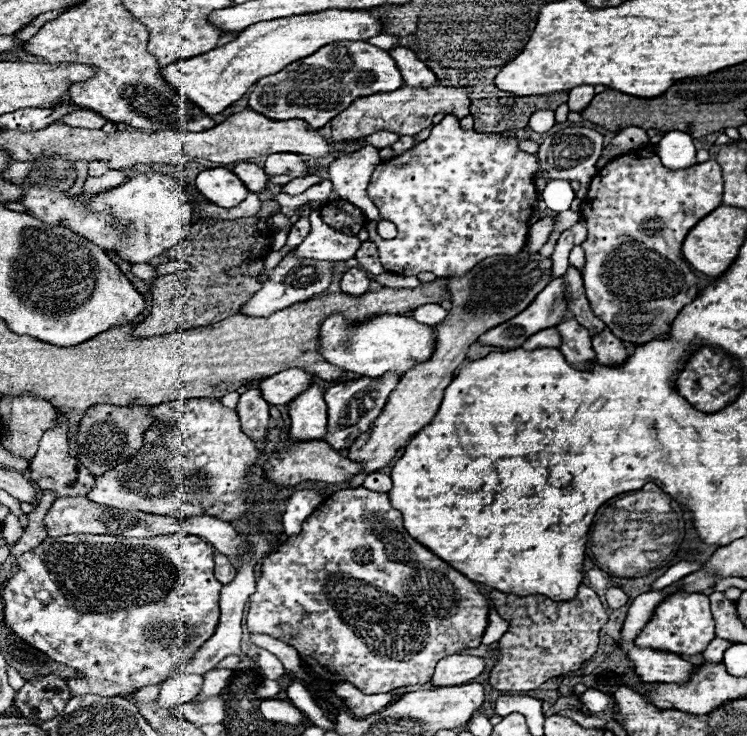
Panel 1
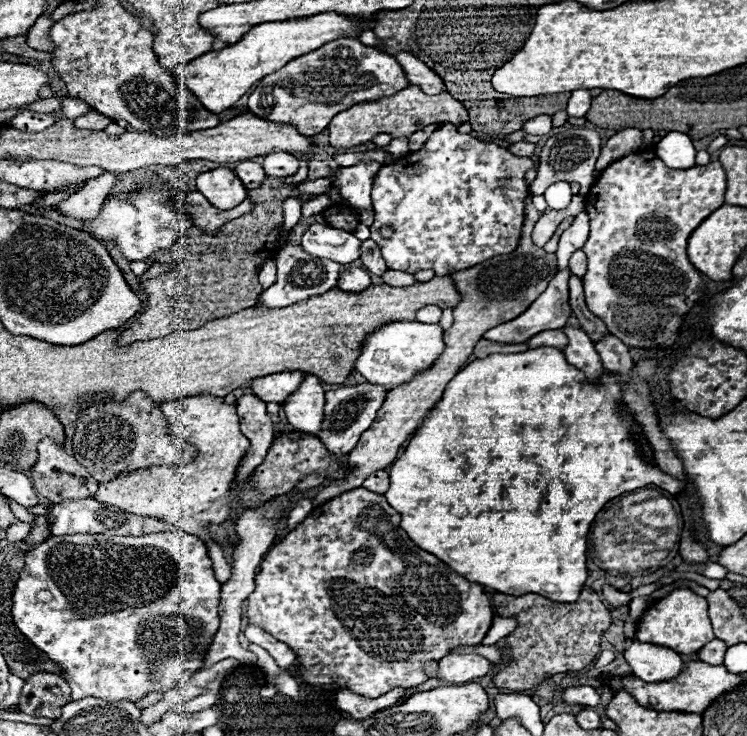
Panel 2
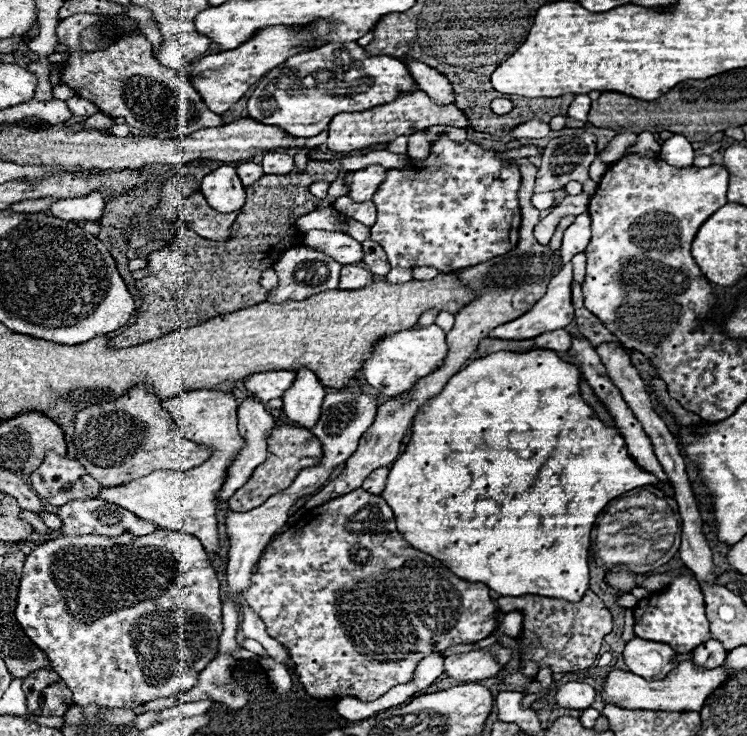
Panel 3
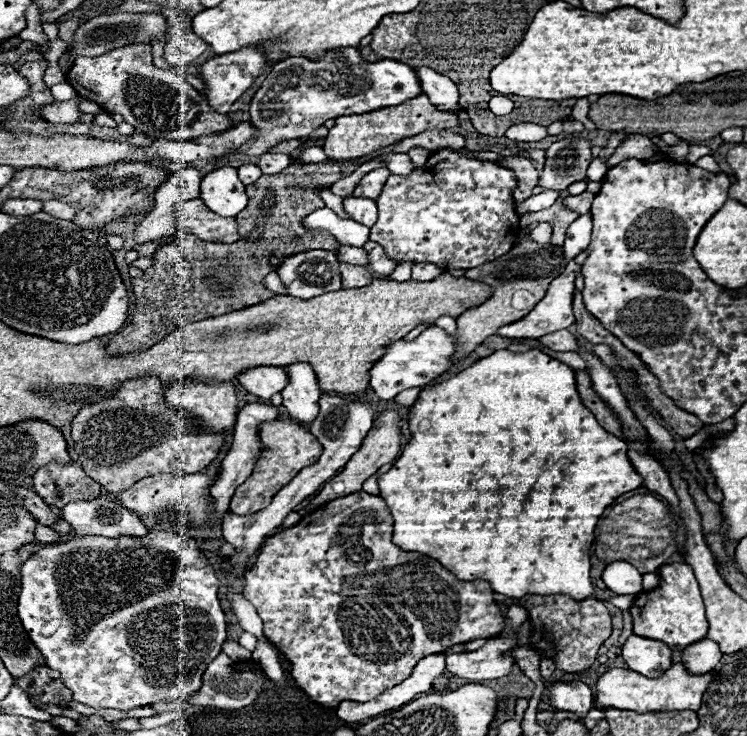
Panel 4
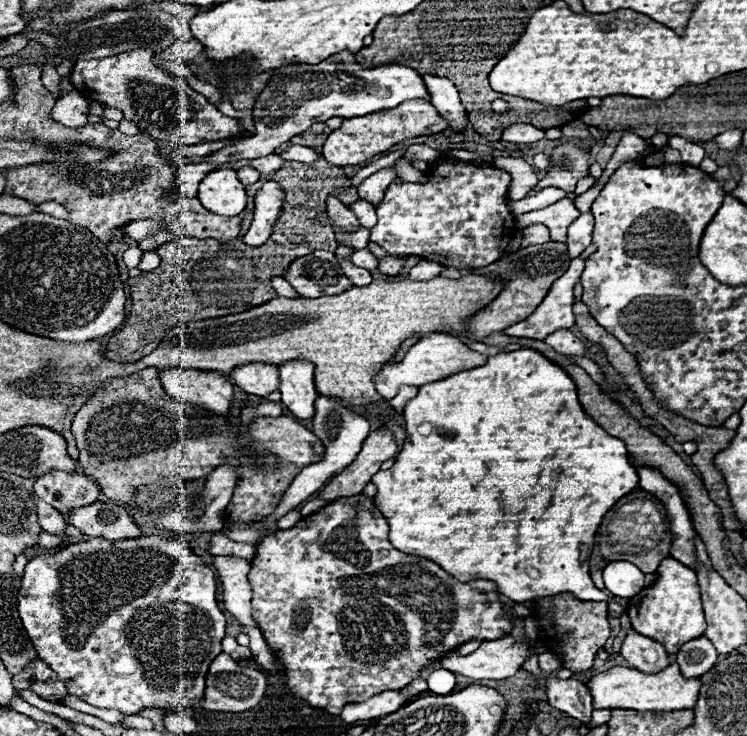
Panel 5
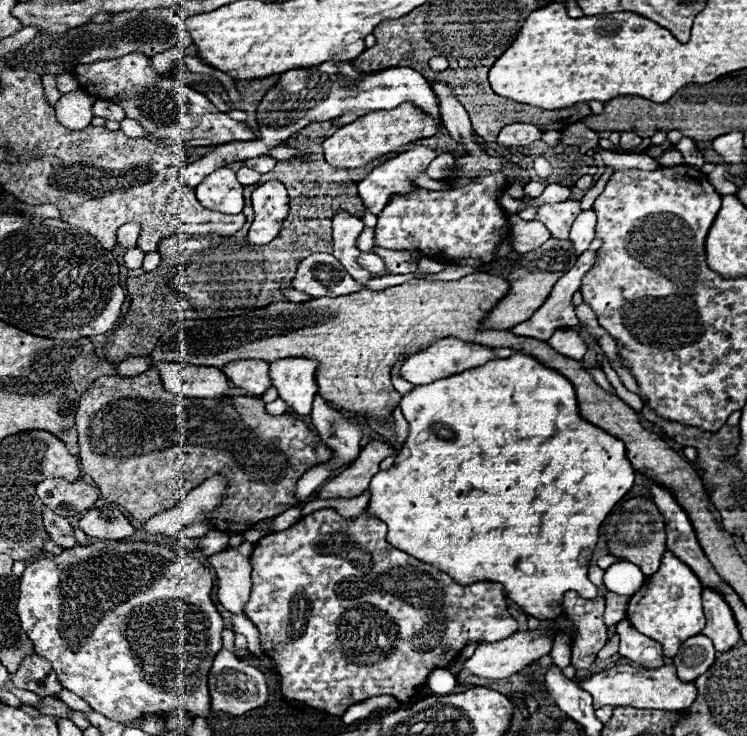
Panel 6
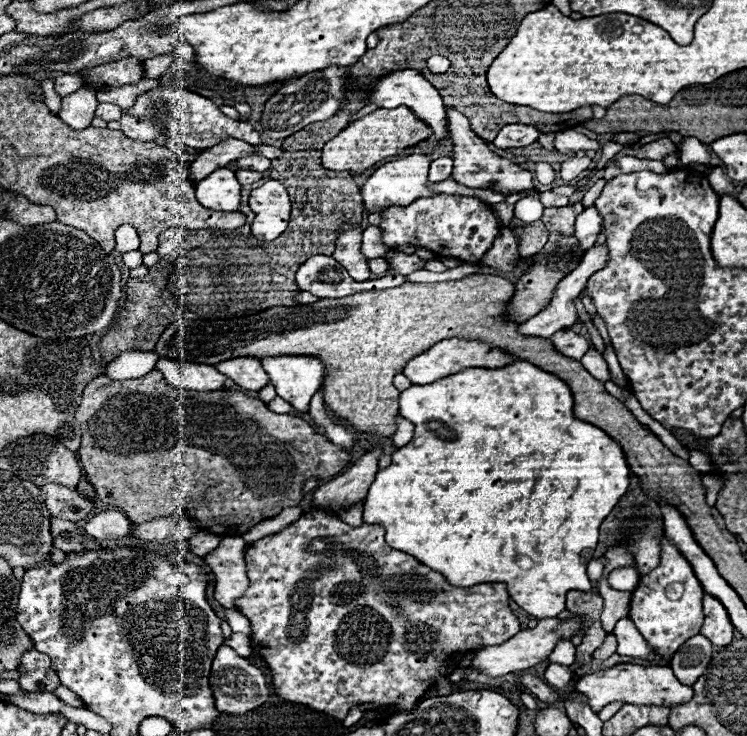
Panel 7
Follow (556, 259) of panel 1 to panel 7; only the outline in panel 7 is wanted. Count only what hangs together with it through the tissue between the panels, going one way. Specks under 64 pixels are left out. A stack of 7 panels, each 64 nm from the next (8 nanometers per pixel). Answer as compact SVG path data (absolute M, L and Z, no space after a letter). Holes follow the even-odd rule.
M585 209L575 221L574 236L580 240L580 246L590 248L596 244L600 234L602 217L597 209Z

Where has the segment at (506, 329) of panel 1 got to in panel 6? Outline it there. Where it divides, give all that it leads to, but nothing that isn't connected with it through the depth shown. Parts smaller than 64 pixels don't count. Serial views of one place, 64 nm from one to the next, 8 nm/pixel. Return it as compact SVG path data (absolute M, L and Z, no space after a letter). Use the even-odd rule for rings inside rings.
M586 250L584 254L580 254L580 258L576 260L576 266L568 270L562 276L562 280L554 284L554 290L548 296L548 300L534 312L532 318L516 324L512 332L518 336L548 340L556 330L576 326L578 318L574 314L572 296L574 292L580 290L582 276L586 276L586 272L594 266L594 260L596 260L596 254L592 250Z

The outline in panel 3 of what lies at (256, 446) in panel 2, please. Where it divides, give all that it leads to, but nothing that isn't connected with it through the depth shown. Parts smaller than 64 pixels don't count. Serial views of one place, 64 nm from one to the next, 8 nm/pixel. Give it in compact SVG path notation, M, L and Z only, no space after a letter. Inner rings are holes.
M246 398L238 408L238 432L244 438L242 452L234 456L234 464L230 464L230 476L222 492L218 492L218 500L226 502L246 480L252 476L254 468L266 460L266 434L274 426L274 416L262 402Z

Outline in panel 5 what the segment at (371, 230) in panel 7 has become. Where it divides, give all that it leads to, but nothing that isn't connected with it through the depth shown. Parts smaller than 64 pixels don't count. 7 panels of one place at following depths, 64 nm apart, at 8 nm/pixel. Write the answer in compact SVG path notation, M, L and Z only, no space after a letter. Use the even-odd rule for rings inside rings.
M358 228L358 230L352 232L350 236L346 236L346 234L342 234L342 232L336 232L336 238L342 240L342 242L346 242L348 246L360 250L360 248L366 248L366 246L370 244L370 234L368 234L368 232L370 232L368 228Z

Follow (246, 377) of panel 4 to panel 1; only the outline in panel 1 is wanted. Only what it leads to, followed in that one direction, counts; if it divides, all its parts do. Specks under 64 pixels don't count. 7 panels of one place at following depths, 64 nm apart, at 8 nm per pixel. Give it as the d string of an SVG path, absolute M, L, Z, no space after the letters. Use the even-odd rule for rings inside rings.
M290 368L260 380L258 390L268 404L284 406L284 404L290 404L300 392L304 392L310 386L310 382L312 382L312 374L298 368Z

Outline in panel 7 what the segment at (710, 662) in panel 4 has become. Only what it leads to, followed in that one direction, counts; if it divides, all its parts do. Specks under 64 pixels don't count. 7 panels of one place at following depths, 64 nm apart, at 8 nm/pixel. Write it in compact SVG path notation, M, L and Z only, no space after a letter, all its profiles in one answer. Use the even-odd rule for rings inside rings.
M698 634L698 636L686 640L686 644L682 644L682 648L678 648L678 652L672 656L670 668L674 670L674 676L682 684L692 686L706 670L710 658L712 658L712 644L710 644L710 640L706 640L704 636Z

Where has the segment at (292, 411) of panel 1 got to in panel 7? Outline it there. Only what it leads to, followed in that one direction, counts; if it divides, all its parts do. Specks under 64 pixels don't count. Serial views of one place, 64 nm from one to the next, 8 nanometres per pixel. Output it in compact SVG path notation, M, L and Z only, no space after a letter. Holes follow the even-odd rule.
M268 356L258 358L282 396L294 410L306 412L310 398L322 386L326 366L316 356Z

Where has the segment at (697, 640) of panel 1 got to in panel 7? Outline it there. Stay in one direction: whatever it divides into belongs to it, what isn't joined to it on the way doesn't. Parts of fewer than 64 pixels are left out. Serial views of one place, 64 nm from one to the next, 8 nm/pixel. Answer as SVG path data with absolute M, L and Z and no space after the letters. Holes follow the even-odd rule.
M660 538L660 562L648 574L640 574L638 588L632 592L630 604L630 618L634 620L636 628L650 644L656 654L670 656L674 654L688 638L696 636L702 622L702 596L704 590L694 576L690 562L680 554L680 550L670 542L670 538Z

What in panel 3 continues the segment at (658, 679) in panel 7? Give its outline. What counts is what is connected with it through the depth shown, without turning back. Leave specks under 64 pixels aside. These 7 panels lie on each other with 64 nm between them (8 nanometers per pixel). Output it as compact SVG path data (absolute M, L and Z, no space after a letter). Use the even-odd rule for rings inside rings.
M690 660L680 662L674 672L668 672L662 680L646 680L642 676L636 676L626 670L612 670L602 686L600 698L606 704L614 704L628 710L670 710L670 712L700 712L704 706L704 700L710 696L712 690L718 688L718 684L726 682L728 674L722 668L714 670L700 670Z

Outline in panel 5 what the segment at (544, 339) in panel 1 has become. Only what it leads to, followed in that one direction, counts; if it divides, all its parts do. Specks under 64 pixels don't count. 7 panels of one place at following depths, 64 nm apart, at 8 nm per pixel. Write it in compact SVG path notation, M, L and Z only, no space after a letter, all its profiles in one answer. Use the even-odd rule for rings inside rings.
M558 330L558 332L550 334L544 342L546 342L548 346L552 346L558 354L584 356L584 344L582 344L580 338L576 338L570 330Z

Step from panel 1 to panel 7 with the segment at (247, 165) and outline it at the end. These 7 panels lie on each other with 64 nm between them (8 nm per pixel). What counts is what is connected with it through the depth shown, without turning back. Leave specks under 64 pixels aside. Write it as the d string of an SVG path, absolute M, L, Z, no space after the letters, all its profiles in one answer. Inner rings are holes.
M238 170L238 172L236 172L236 178L238 178L238 182L244 186L244 184L252 184L252 182L262 180L262 172L254 172L254 170Z

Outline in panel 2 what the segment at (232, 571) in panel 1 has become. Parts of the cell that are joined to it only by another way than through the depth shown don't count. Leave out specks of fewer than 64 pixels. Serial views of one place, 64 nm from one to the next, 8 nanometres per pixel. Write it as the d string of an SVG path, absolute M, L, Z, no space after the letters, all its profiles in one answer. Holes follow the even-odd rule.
M202 394L202 396L184 396L174 402L162 402L160 410L170 422L172 434L188 440L198 448L198 456L190 466L152 466L148 470L130 472L112 482L104 482L98 486L94 494L96 500L104 504L118 506L138 516L166 520L172 528L186 530L200 540L204 540L208 554L214 562L216 578L224 584L231 574L231 565L224 560L222 548L218 542L210 540L206 528L210 524L220 524L228 520L236 510L230 508L232 502L232 480L236 468L246 454L250 442L238 428L236 404L226 404L224 398Z

